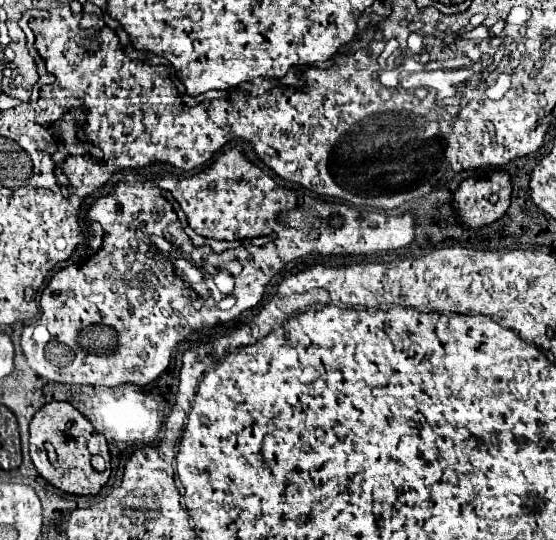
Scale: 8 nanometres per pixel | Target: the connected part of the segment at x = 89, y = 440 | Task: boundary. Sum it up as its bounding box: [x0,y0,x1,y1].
[31,402,111,494]

